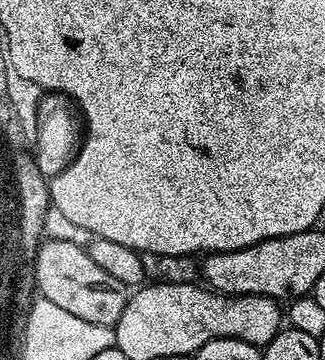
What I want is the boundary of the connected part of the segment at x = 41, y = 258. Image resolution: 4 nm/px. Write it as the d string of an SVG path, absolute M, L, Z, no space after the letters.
M50 238L42 242L36 256L35 283L40 296L58 304L63 311L88 323L112 327L123 315L123 307L127 307L131 296L130 286L107 275L84 246Z

